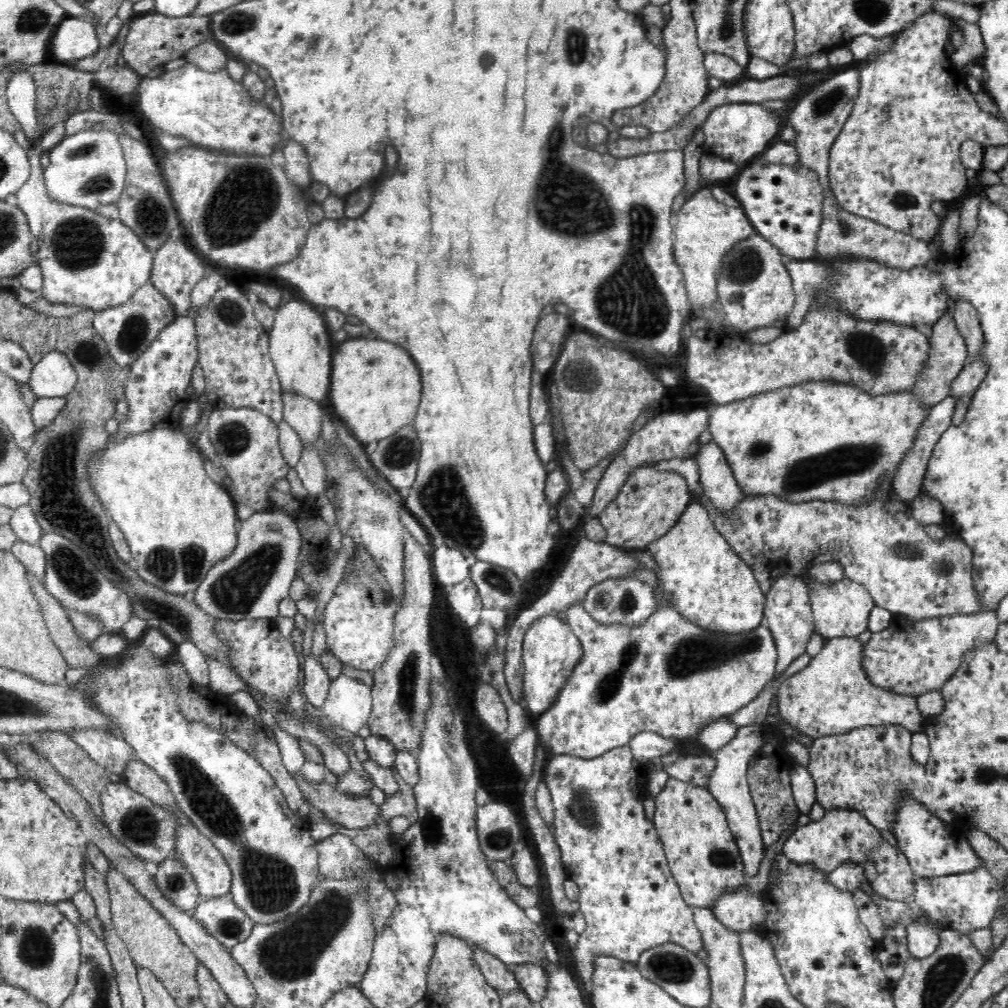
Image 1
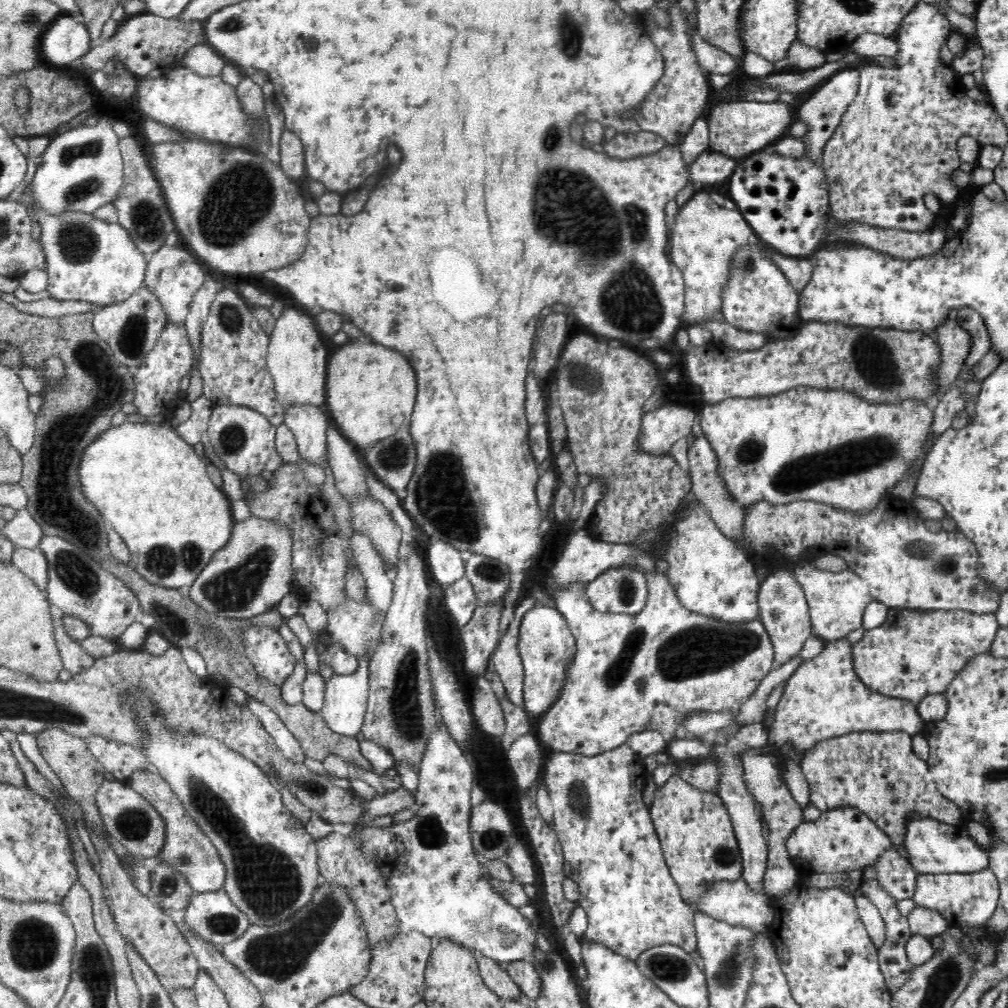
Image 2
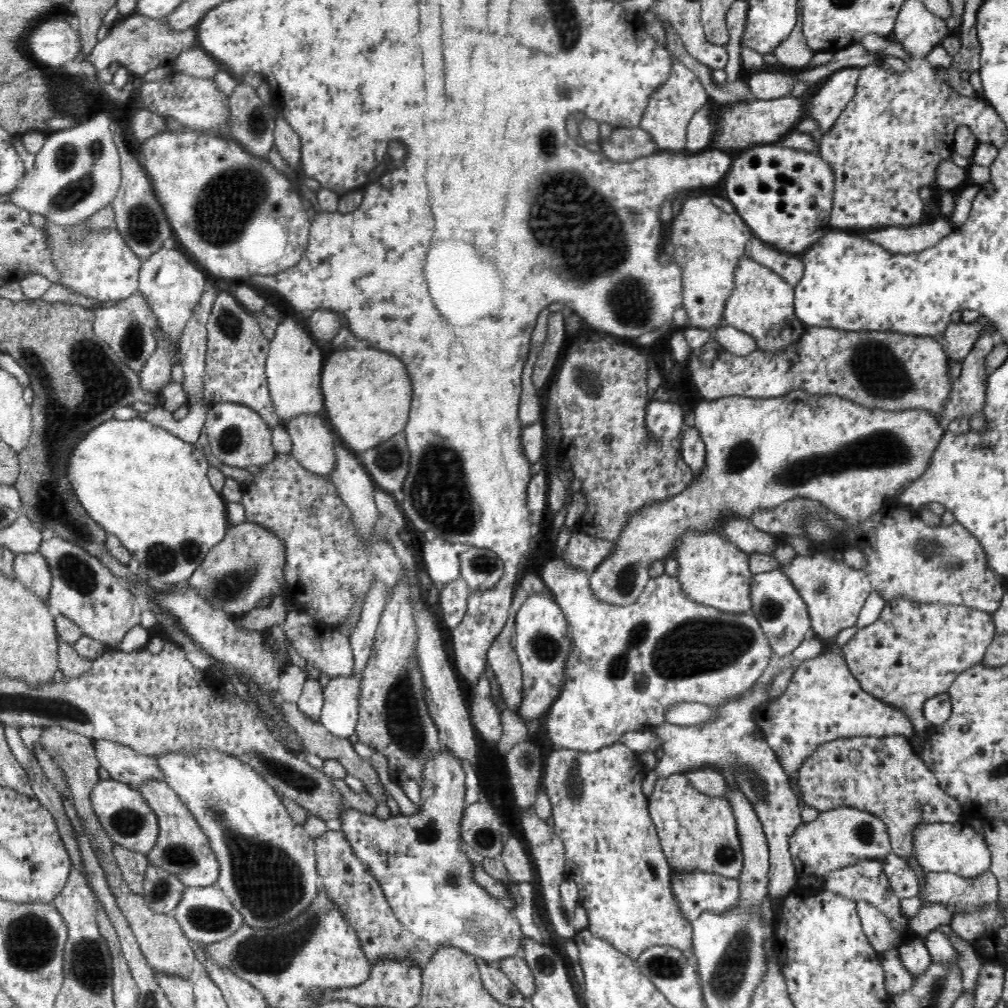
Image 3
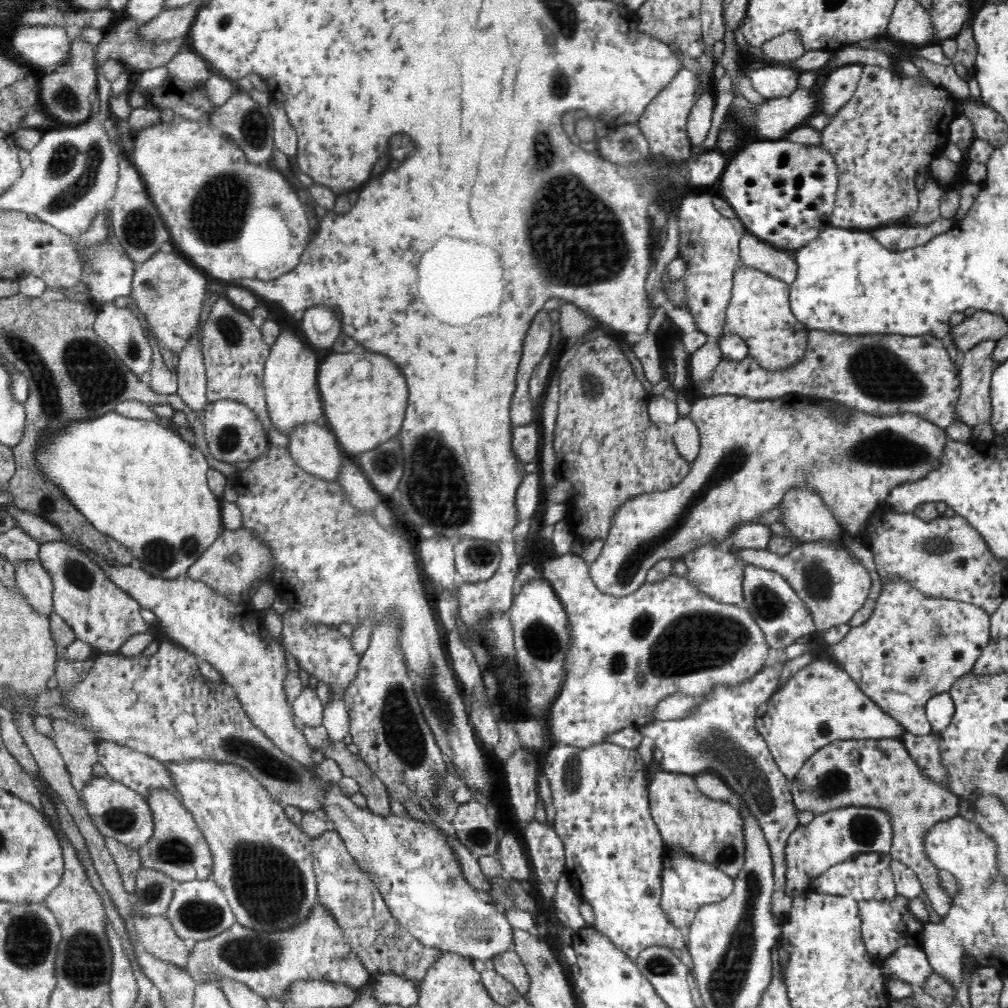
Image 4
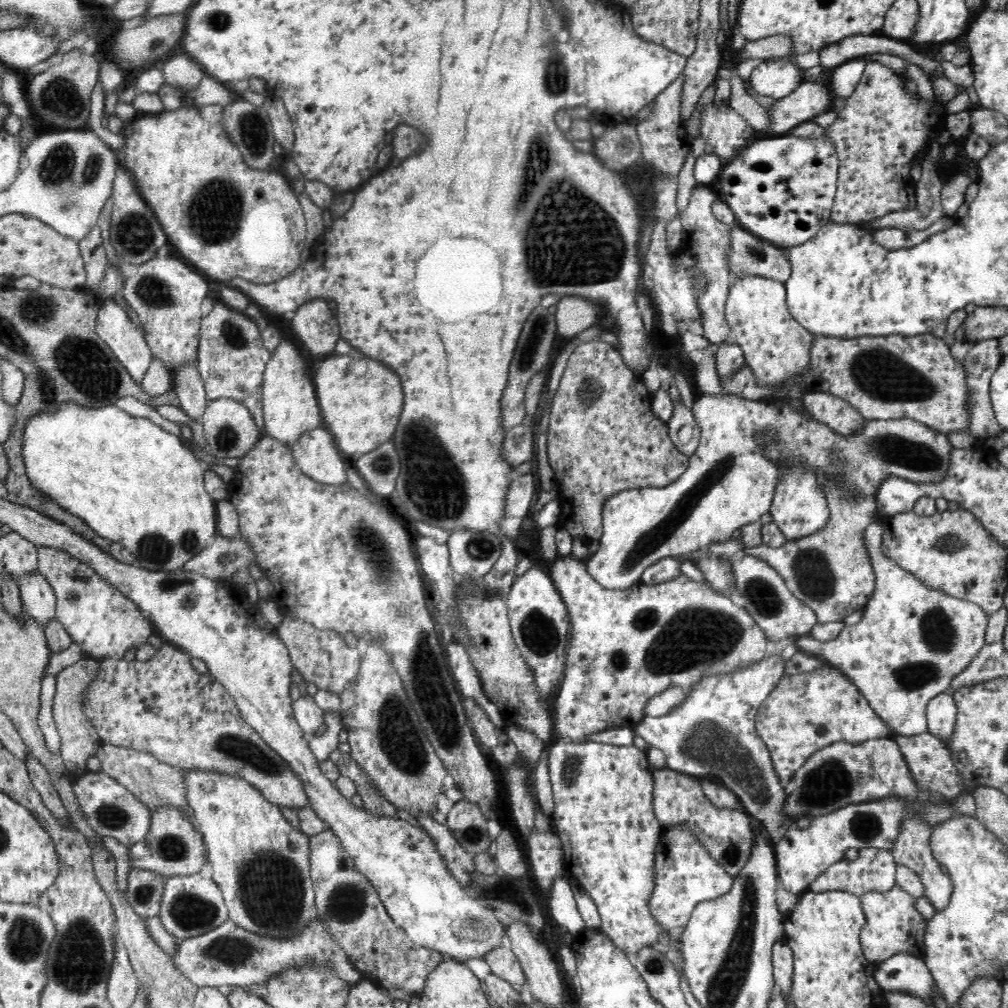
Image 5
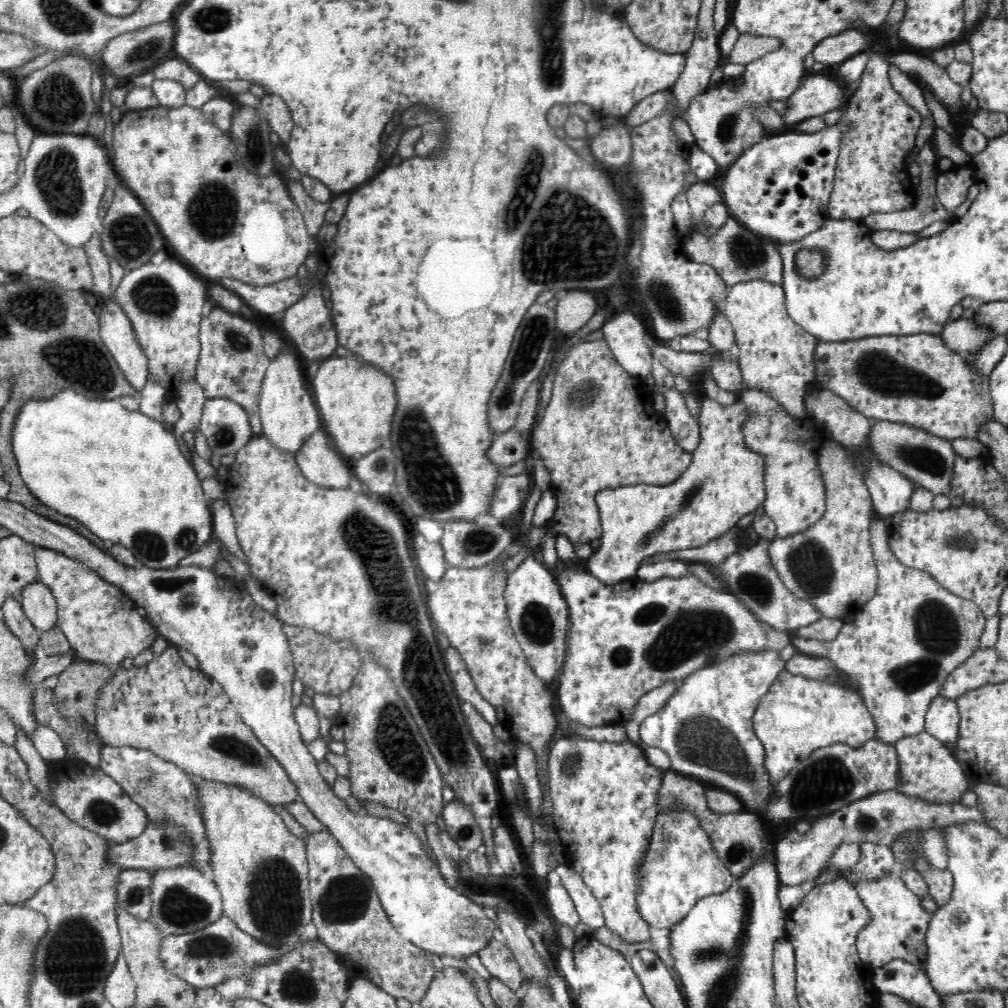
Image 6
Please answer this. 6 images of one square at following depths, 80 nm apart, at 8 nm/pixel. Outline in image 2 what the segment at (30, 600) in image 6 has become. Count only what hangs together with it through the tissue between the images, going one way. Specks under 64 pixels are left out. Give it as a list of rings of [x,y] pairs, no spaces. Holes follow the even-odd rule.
[[[39,547],[15,548],[11,562],[46,594],[48,586],[48,561]]]

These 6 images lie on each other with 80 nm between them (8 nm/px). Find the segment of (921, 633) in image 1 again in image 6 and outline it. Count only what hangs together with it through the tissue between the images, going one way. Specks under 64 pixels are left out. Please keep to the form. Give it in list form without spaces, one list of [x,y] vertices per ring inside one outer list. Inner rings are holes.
[[[882,518],[871,523],[870,545],[878,571],[876,594],[852,623],[843,623],[834,641],[794,636],[791,642],[797,652],[828,658],[854,679],[874,719],[874,739],[894,745],[900,738],[925,730],[926,713],[942,684],[979,650],[987,618],[975,602],[948,591],[932,575],[904,566],[890,549]]]

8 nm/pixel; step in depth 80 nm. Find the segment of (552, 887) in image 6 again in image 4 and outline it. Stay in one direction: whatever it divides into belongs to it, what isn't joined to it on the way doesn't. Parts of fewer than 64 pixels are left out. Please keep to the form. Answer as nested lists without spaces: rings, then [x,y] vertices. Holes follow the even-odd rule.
[[[566,876],[560,877],[556,885],[552,909],[560,925],[572,929],[574,933],[588,926],[579,911],[581,902],[582,896],[574,884]]]

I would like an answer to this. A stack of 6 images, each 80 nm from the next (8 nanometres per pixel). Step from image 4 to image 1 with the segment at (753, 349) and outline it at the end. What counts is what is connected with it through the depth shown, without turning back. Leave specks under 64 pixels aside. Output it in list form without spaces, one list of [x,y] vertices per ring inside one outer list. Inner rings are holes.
[[[758,234],[736,242],[726,252],[716,290],[733,330],[746,333],[762,326],[775,326],[787,331],[785,324],[795,306],[795,293],[785,259],[777,246]]]

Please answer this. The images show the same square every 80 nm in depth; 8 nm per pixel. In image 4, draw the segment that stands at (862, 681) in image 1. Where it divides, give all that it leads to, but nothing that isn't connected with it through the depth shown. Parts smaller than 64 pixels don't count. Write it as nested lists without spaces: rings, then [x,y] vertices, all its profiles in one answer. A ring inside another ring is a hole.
[[[832,660],[812,661],[812,665],[800,670],[757,711],[756,730],[768,743],[769,752],[789,783],[796,779],[801,766],[822,746],[840,740],[864,740],[866,738],[900,738],[905,730],[888,717],[872,698],[866,696],[857,683]]]

